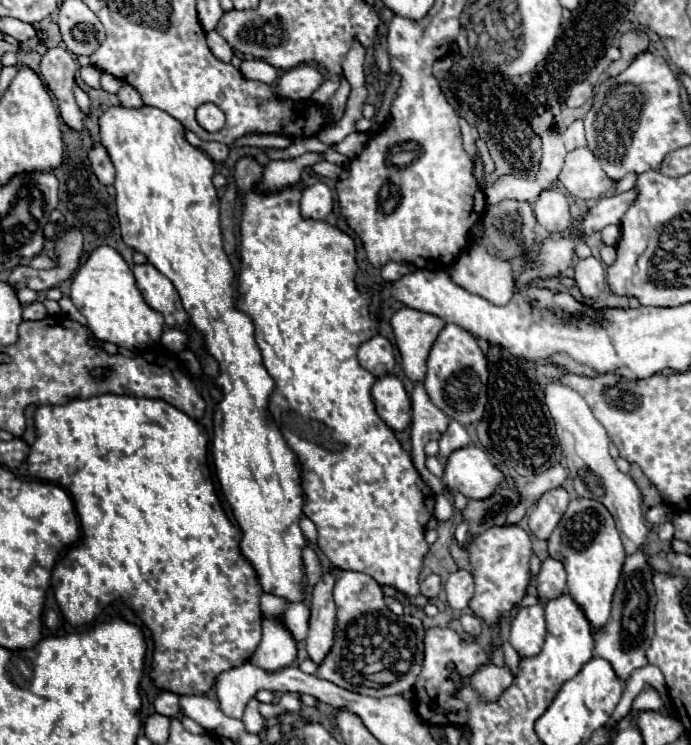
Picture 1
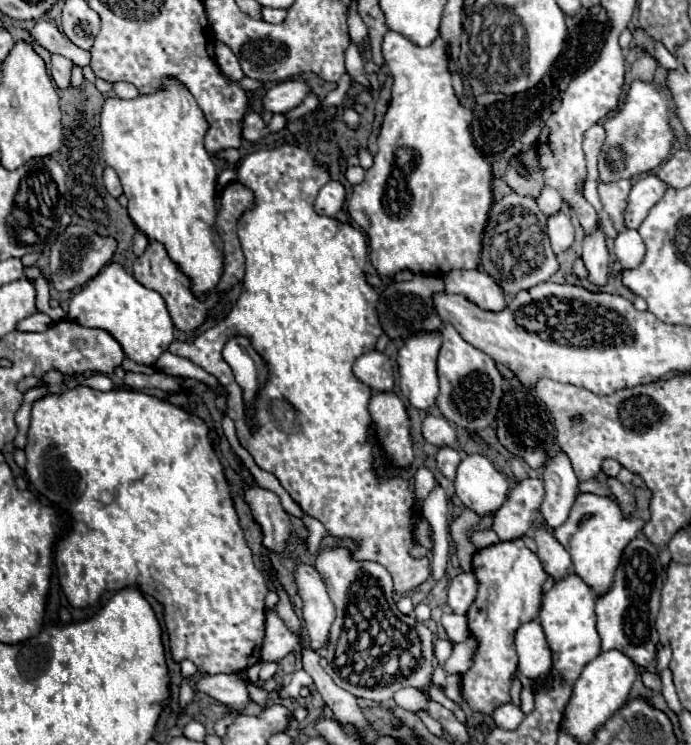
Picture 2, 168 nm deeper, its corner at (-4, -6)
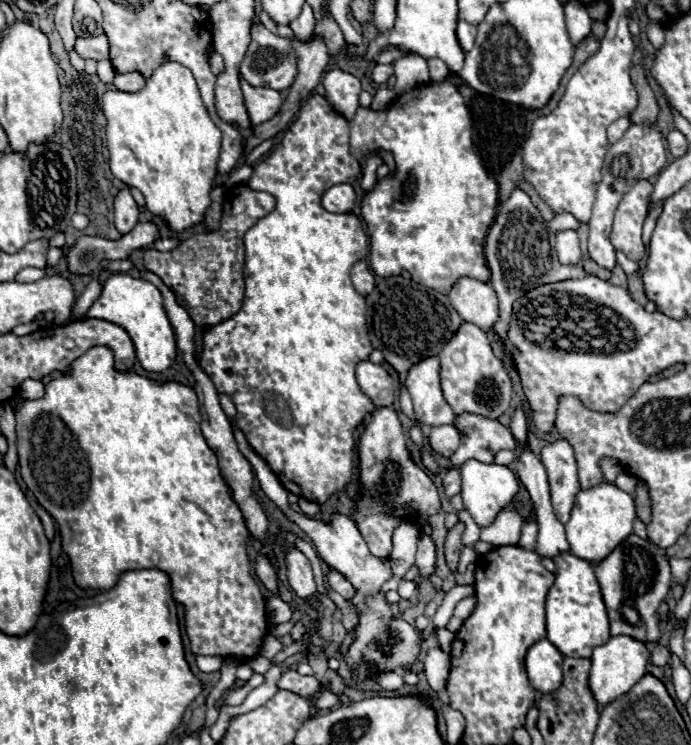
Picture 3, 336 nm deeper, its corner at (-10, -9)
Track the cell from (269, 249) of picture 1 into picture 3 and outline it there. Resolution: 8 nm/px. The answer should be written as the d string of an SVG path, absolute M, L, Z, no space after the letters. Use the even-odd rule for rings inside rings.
M310 96L306 100L306 104L302 106L300 116L290 124L288 132L284 134L282 142L276 146L276 150L264 158L258 166L254 166L252 178L248 180L248 186L252 190L264 190L268 194L272 194L276 198L276 208L260 218L252 228L248 228L248 232L244 234L244 246L246 246L246 266L244 266L244 278L246 278L246 292L244 292L244 304L240 308L238 314L234 314L232 318L216 324L214 328L210 328L204 334L204 350L200 356L200 366L202 370L210 376L210 380L214 382L218 392L226 392L234 406L236 406L236 422L240 426L240 430L246 434L250 446L256 450L256 454L260 454L268 466L272 468L272 472L278 476L278 480L282 482L282 486L296 494L302 496L318 506L324 506L334 494L346 492L348 484L354 478L354 470L356 470L356 436L354 430L358 430L358 426L364 422L364 418L376 408L374 402L360 390L354 370L356 364L366 360L374 346L370 342L368 336L368 326L366 326L366 298L352 286L350 280L350 270L354 266L354 262L358 260L366 260L370 254L370 240L360 224L360 220L354 214L330 214L322 208L320 198L322 192L328 190L330 186L336 184L348 183L353 184L360 176L360 164L358 160L352 156L350 152L350 124L346 122L344 116L340 116L324 96Z

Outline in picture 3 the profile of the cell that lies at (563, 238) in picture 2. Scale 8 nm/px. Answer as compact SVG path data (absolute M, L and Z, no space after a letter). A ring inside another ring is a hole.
M576 230L556 232L556 252L562 264L578 264L580 262L580 242Z

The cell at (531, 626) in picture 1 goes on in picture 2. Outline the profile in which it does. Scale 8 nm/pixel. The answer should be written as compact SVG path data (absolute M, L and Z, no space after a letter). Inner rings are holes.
M538 619L526 623L518 629L516 653L520 659L520 663L518 663L520 673L532 681L548 675L548 671L552 669L552 651L546 643L544 631L542 631Z

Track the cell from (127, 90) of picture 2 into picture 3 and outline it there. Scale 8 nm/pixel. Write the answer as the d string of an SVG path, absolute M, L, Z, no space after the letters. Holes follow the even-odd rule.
M138 72L116 74L116 78L114 78L114 88L122 90L122 92L140 92L144 88L144 84L146 84L146 80Z

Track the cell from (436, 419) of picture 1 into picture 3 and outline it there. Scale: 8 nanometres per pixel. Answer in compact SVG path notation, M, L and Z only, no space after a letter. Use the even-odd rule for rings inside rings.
M434 426L428 442L436 454L450 458L460 444L460 434L454 426Z

